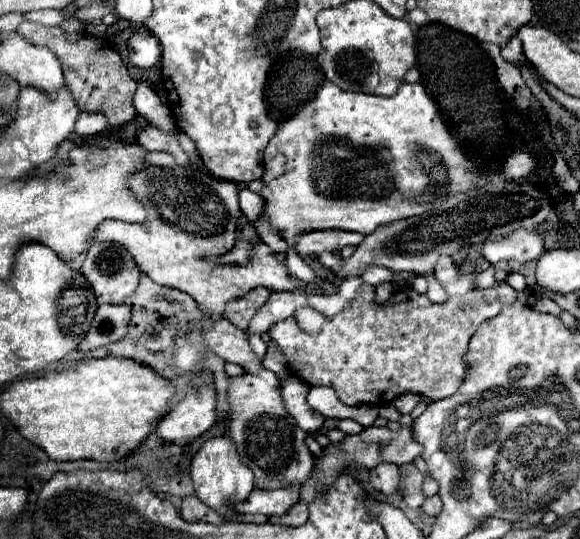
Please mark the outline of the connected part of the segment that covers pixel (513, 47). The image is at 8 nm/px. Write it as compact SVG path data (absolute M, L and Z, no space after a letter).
M516 36L502 48L502 58L508 60L508 62L514 62L518 68L528 66L528 62L526 62L526 58L522 54L522 42Z

